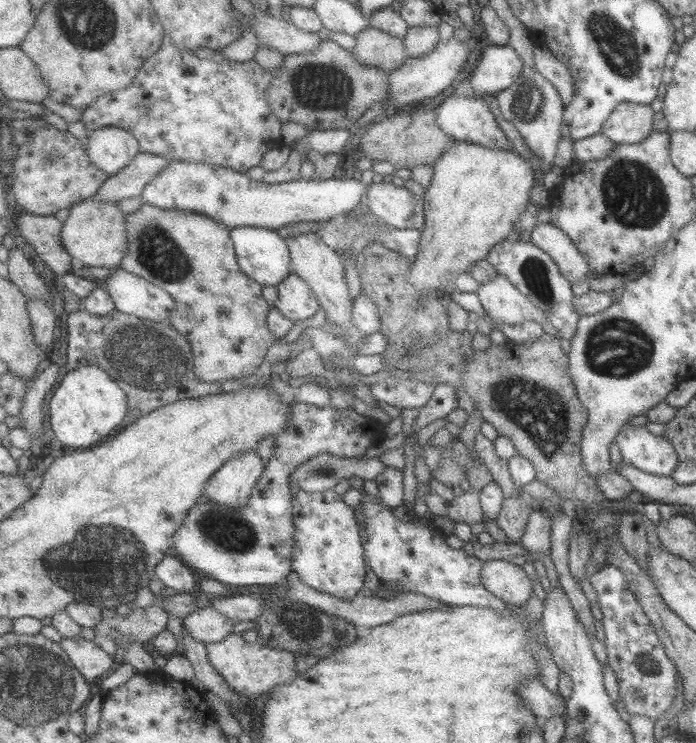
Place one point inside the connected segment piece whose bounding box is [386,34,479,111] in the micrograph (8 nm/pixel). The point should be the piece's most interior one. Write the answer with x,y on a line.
421,79

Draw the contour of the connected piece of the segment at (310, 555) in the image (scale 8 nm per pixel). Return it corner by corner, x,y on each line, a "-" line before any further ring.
331,489
310,493
300,491
295,498
297,524
295,572
320,592
354,600
367,592
370,571
358,510
344,502
344,495

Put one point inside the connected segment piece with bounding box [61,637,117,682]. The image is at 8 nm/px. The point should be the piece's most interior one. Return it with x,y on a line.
88,656

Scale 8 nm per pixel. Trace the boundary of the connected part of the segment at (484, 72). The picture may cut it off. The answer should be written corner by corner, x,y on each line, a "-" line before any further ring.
490,44
484,48
481,59
471,74
470,83
480,97
496,96
516,82
523,61
512,47

